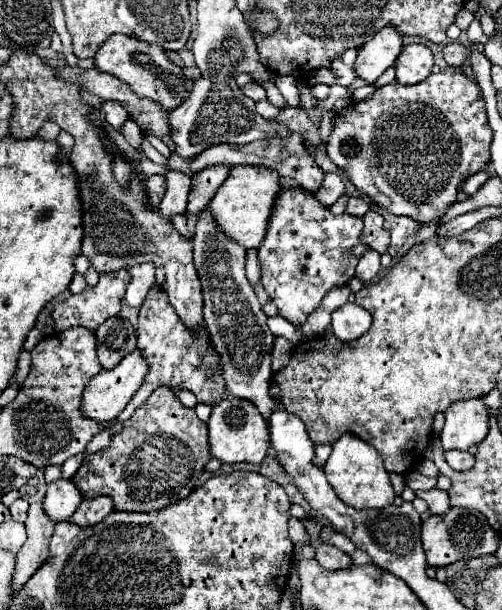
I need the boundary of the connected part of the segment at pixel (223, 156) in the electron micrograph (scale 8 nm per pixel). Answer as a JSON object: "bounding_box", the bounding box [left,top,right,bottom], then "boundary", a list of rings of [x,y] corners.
{"bounding_box":[191,134,323,192],"boundary":[[[291,134],[287,138],[271,136],[271,138],[265,138],[265,140],[259,140],[259,142],[253,142],[253,144],[243,144],[243,146],[239,146],[239,144],[219,144],[219,146],[213,146],[213,148],[201,152],[193,160],[191,168],[193,168],[193,172],[199,172],[199,170],[207,168],[209,164],[227,164],[227,166],[253,164],[253,166],[267,166],[267,168],[277,170],[281,176],[293,178],[307,192],[315,192],[321,186],[321,180],[323,180],[321,168],[313,162],[311,156],[307,156],[307,150],[305,150],[301,134]]]}

